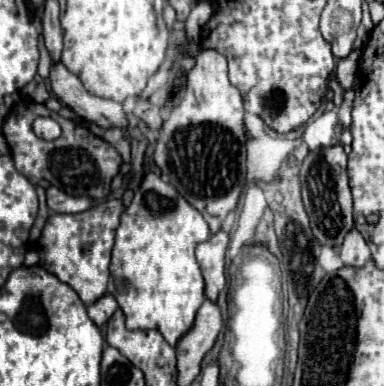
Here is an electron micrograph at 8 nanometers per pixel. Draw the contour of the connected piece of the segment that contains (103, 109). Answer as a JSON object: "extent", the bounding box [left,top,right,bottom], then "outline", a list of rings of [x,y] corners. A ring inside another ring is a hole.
{"extent":[50,64,128,130],"outline":[[[54,64],[50,68],[50,82],[56,98],[72,108],[82,120],[100,126],[102,130],[110,128],[126,128],[128,118],[122,110],[122,104],[114,100],[106,100],[100,96],[90,94],[78,76],[68,72],[62,64]]]}

